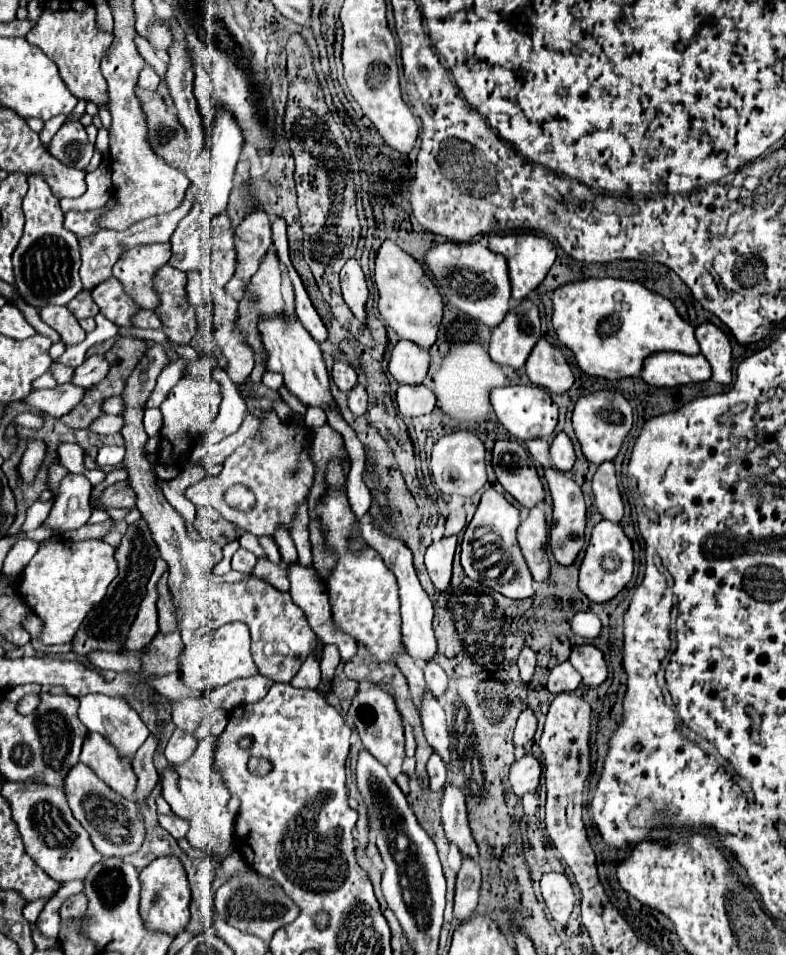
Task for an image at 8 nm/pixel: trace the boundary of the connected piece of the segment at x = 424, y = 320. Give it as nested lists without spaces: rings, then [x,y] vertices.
[[[383,242],[375,258],[375,284],[379,292],[379,314],[399,334],[399,338],[415,342],[421,348],[431,348],[437,340],[439,322],[443,316],[443,298],[433,280],[423,272],[423,266],[403,252],[393,242]]]

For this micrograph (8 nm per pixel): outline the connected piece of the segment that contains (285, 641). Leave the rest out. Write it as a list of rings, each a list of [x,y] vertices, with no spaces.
[[[257,578],[231,584],[213,584],[207,594],[207,600],[197,598],[193,608],[183,612],[181,626],[189,630],[209,626],[211,630],[215,630],[235,620],[245,622],[251,630],[251,654],[253,662],[259,666],[259,674],[271,678],[273,682],[291,682],[291,678],[297,674],[299,666],[311,652],[315,638],[315,632],[311,630],[303,610],[291,600],[291,596]]]

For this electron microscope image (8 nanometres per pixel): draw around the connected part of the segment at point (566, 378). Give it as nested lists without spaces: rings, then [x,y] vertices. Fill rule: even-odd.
[[[539,338],[523,370],[533,384],[547,388],[549,392],[555,394],[567,392],[573,384],[573,374],[565,356],[561,354],[559,348],[551,346],[545,338]]]

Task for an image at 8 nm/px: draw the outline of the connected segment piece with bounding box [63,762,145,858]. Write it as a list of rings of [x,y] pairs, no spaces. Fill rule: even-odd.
[[[75,764],[63,782],[63,792],[67,796],[67,804],[73,810],[73,816],[83,824],[83,828],[89,832],[91,842],[103,856],[119,856],[125,858],[127,854],[133,854],[139,850],[143,836],[145,836],[145,826],[139,818],[139,810],[133,800],[121,798],[113,790],[107,790],[103,782],[93,774],[91,768],[85,764]]]

